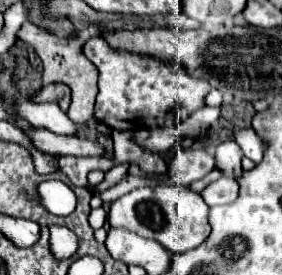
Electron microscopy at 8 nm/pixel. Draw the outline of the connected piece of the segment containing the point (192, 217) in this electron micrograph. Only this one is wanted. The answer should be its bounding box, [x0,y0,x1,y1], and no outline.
[108,184,210,254]

